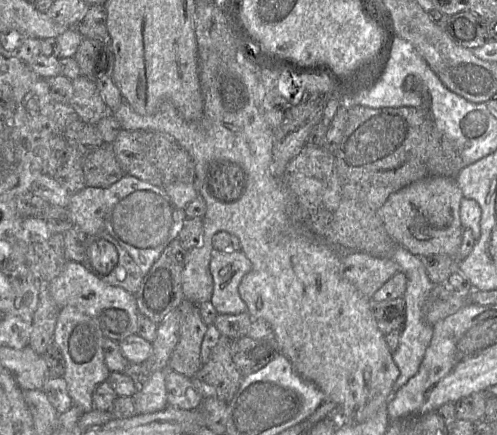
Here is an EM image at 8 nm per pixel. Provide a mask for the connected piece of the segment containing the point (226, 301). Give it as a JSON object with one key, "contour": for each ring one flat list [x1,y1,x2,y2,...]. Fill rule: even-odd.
{"contour":[[214,251,210,261,213,277,211,303,218,314,247,312,247,305,239,295,242,278,251,270,251,261,242,251]]}

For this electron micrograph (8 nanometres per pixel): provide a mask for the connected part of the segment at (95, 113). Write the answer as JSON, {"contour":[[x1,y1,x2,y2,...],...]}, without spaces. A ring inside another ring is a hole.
{"contour":[[81,75,72,81,72,85,73,96,69,105,85,124,96,125,102,118,111,114,94,79]]}

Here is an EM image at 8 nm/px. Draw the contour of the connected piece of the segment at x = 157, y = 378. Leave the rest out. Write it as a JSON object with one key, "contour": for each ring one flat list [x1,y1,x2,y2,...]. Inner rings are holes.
{"contour":[[158,370,143,386,139,386,133,396,136,414,154,413,168,406,165,376,166,370]]}

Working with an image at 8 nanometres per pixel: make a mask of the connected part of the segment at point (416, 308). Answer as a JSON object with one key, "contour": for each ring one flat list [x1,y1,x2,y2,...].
{"contour":[[425,266,408,270,405,274,407,286,403,298,406,303,406,320,401,330,398,348,392,354,400,370,399,377,392,388,393,393,396,393,418,372,433,335,433,326,429,324,425,316,425,305,435,284,430,281]]}

